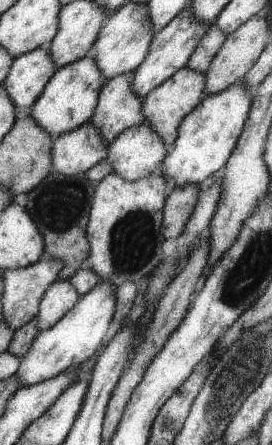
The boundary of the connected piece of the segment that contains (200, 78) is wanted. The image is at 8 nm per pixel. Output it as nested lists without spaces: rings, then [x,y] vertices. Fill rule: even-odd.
[[[188,67],[183,68],[164,84],[161,84],[161,87],[155,88],[145,98],[142,105],[145,118],[144,123],[149,124],[153,131],[157,132],[158,136],[161,136],[165,145],[167,145],[168,152],[172,152],[183,120],[206,98],[206,79],[204,74]]]

